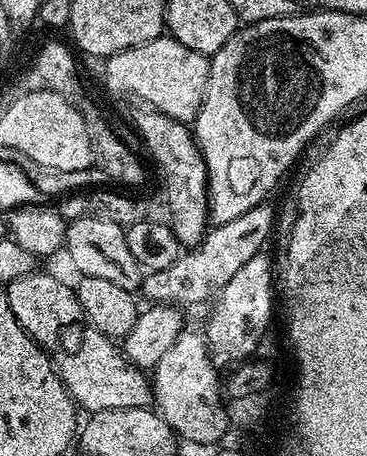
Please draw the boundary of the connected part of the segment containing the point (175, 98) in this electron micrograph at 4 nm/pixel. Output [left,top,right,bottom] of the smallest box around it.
[103,35,211,123]

